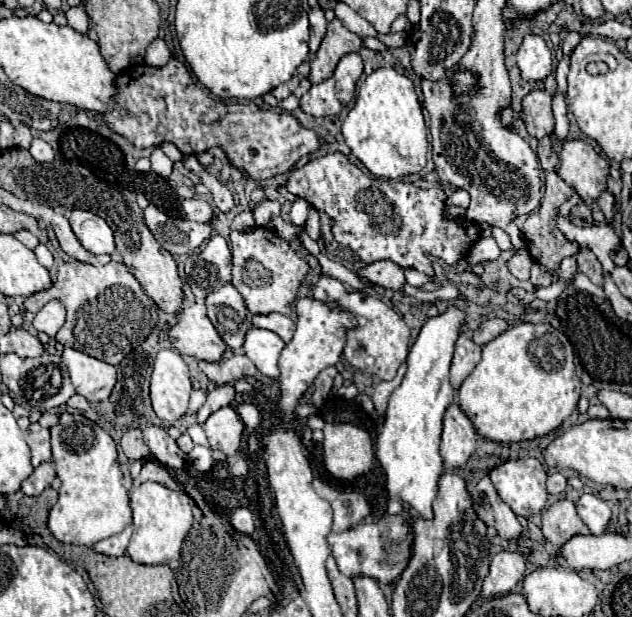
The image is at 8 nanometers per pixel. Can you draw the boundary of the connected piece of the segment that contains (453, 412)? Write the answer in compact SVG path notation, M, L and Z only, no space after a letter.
M453 403L447 407L443 417L443 435L441 435L441 457L447 469L465 467L467 459L475 451L477 431L473 421L465 411Z

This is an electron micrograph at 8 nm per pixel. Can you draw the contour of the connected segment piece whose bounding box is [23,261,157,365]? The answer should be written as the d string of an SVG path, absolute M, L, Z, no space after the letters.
M71 261L59 265L59 279L47 291L31 295L23 305L25 309L39 309L51 299L61 299L67 309L67 321L61 327L61 337L55 337L63 347L73 347L95 359L119 365L137 343L143 343L147 333L157 321L153 301L143 293L139 281L119 261L95 267L91 263Z

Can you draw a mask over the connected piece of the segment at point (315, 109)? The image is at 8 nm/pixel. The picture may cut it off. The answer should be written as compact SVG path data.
M329 77L317 85L313 85L301 97L301 109L311 117L331 117L337 115L343 105L335 97L335 79Z

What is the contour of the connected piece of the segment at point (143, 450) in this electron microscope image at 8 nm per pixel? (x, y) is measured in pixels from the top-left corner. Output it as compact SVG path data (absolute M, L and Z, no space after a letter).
M129 429L121 437L121 449L123 449L123 453L127 455L129 461L141 461L149 455L149 449L143 443L143 437L141 437L141 429Z

